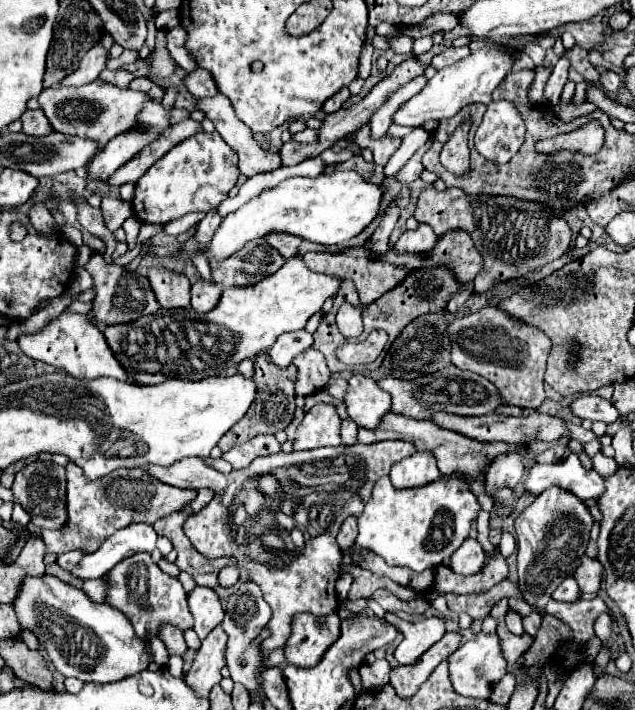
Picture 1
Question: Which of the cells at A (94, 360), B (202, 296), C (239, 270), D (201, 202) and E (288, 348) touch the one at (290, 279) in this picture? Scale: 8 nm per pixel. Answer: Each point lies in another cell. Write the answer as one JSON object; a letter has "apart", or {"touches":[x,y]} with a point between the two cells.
{"A":{"touches":[115,356]},"B":{"touches":[211,309]},"C":{"touches":[256,282]},"D":"apart","E":{"touches":[282,334]}}

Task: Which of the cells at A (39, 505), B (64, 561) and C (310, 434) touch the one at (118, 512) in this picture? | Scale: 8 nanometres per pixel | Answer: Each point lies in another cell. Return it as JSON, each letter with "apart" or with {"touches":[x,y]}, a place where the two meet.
{"A":{"touches":[66,504]},"B":{"touches":[72,550]},"C":"apart"}

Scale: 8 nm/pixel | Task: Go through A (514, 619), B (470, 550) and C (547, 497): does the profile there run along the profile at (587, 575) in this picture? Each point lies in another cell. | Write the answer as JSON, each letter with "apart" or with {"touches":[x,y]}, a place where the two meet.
{"A":"apart","B":"apart","C":{"touches":[578,564]}}

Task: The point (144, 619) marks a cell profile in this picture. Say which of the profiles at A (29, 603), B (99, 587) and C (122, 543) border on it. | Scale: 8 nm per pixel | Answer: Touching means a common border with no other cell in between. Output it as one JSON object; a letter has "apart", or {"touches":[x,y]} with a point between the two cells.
{"A":{"touches":[128,619]},"B":{"touches":[106,589]},"C":{"touches":[140,552]}}

